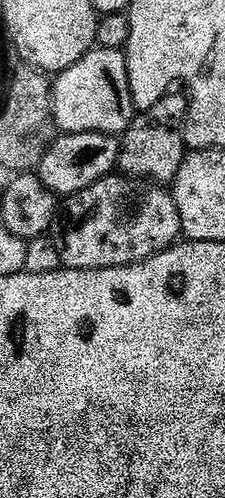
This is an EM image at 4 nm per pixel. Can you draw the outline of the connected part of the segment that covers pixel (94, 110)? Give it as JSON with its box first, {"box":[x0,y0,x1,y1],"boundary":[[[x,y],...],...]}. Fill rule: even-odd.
{"box":[52,47,138,137],"boundary":[[[93,47],[74,66],[55,77],[52,86],[52,109],[56,114],[56,127],[61,133],[101,132],[119,137],[132,124],[132,115],[138,109],[132,103],[132,86],[128,77],[128,58],[123,51],[114,48]]]}

